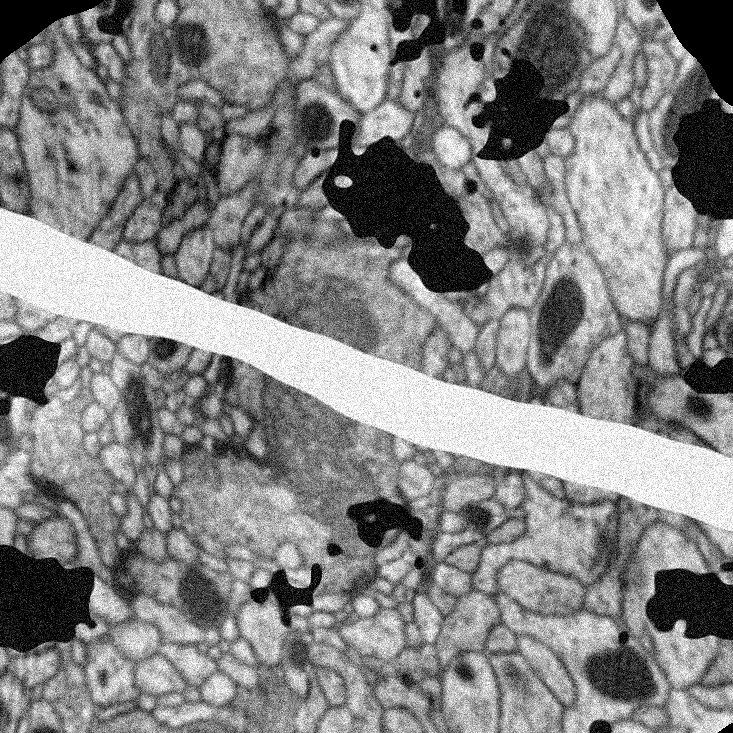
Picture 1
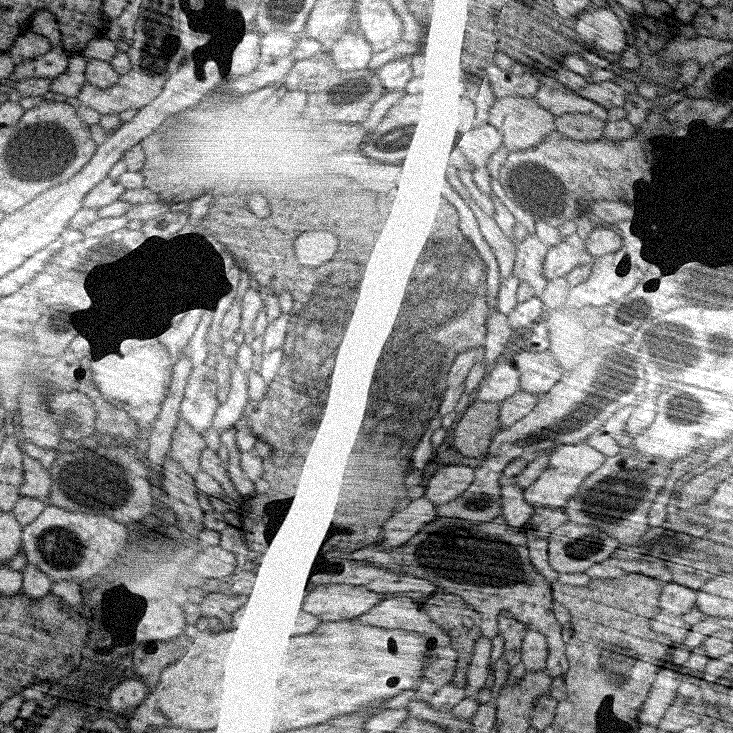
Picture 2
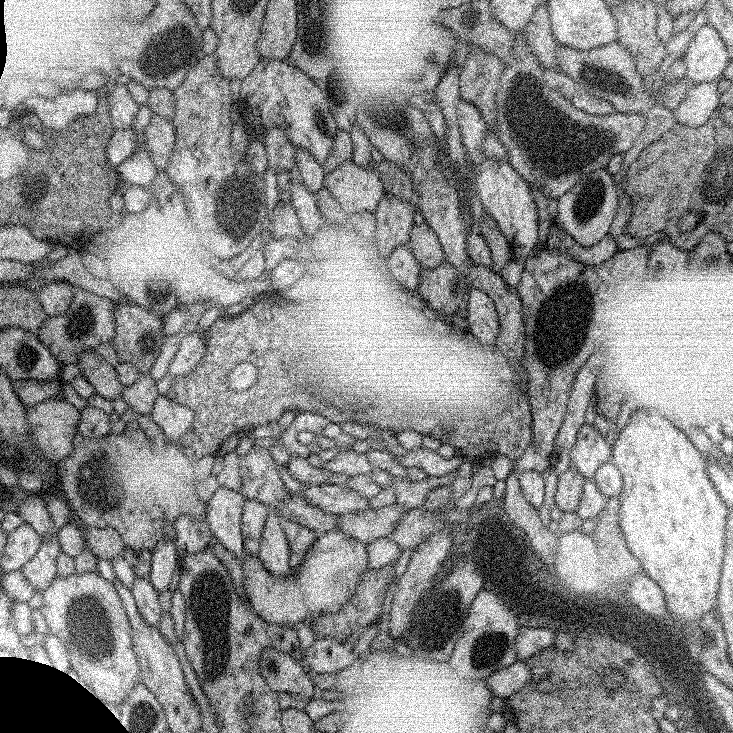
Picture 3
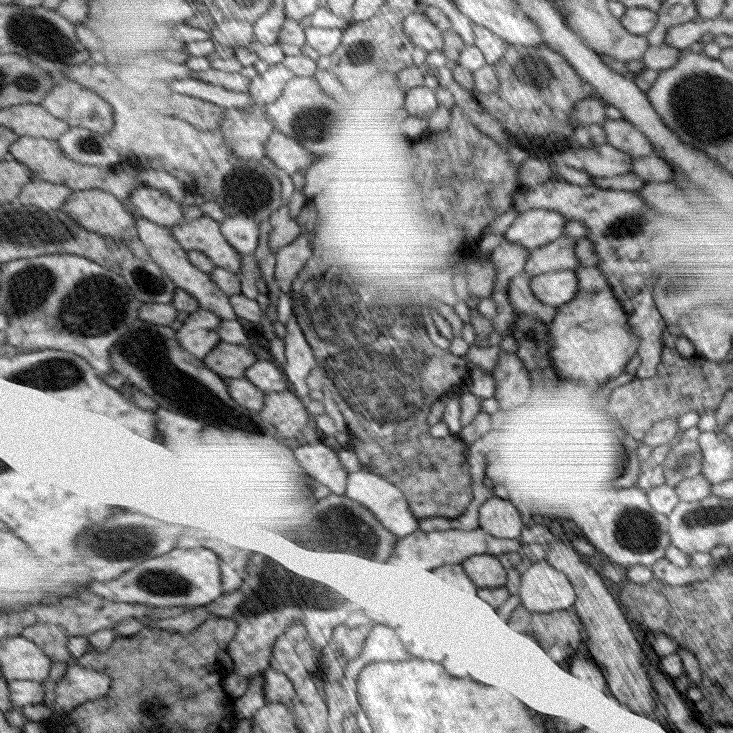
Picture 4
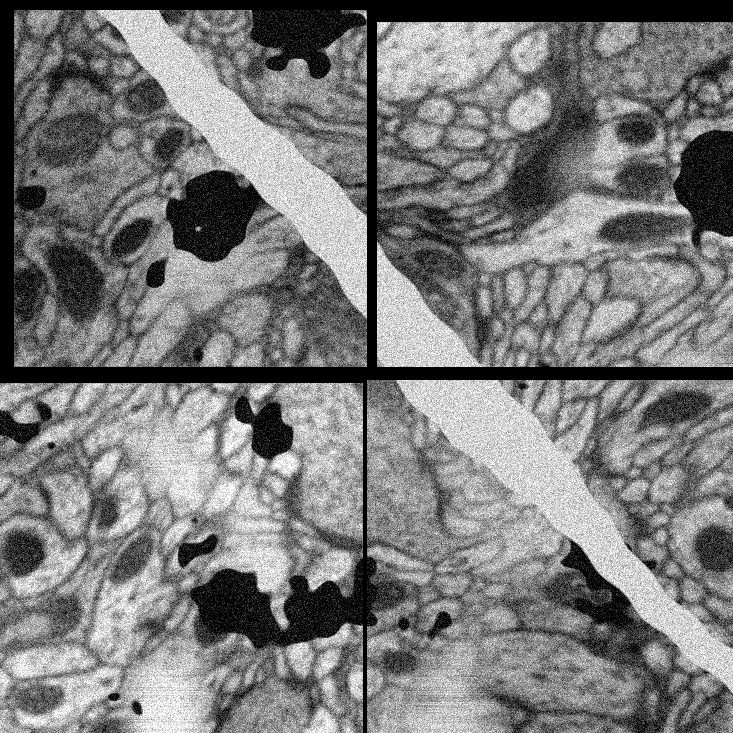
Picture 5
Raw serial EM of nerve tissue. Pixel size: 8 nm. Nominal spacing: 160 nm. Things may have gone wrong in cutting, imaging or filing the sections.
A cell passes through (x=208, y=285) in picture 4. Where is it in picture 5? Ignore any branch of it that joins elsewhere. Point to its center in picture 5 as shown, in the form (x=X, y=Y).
(x=129, y=612)

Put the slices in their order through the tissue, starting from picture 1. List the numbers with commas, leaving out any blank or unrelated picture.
1, 4, 2, 3, 5

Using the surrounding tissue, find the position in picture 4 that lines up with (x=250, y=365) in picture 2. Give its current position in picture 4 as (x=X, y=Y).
(x=460, y=338)

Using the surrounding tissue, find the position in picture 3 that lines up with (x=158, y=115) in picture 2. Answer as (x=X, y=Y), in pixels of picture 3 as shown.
(x=68, y=497)

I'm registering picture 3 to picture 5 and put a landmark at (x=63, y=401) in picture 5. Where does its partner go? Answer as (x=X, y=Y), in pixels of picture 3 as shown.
(x=484, y=98)

